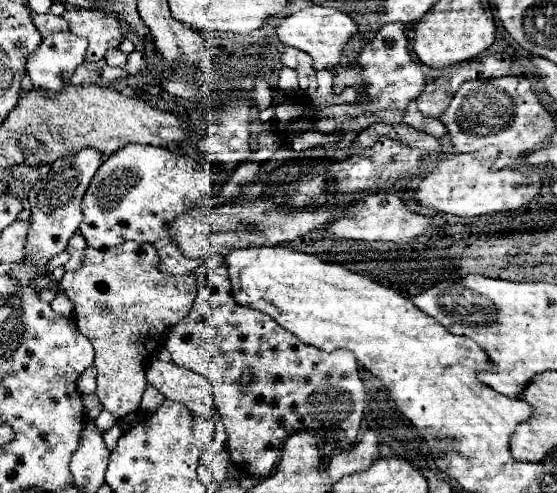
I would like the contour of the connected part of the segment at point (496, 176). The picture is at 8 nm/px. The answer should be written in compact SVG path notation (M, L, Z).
M488 147L486 151L468 153L468 155L452 155L438 163L438 167L424 175L420 185L416 187L414 199L430 207L436 213L450 213L458 217L476 217L488 215L496 211L518 209L524 203L530 203L540 191L540 177L532 171L494 171L492 163L496 161L498 151Z

